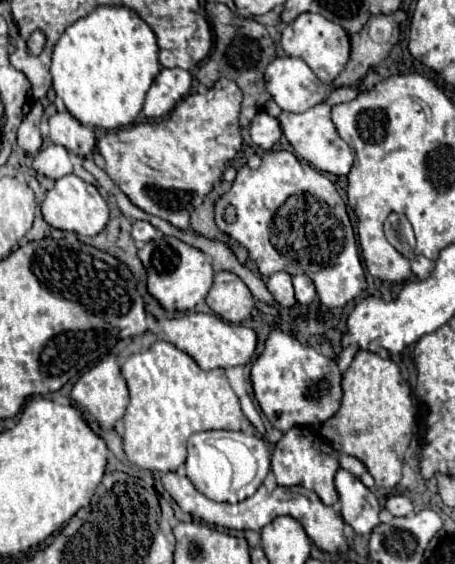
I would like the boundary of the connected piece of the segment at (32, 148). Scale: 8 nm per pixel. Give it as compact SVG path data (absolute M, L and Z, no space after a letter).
M36 102L18 128L18 146L24 148L30 156L34 156L42 146L42 136L38 132L38 124L40 124L42 114L44 114L44 108L40 102Z

